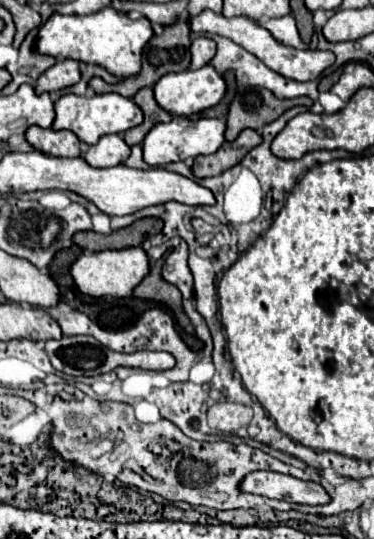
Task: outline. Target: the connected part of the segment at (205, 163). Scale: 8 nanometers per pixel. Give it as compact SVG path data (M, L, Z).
M245 129L233 143L225 141L221 145L221 149L217 149L211 155L199 155L193 163L193 173L195 177L203 179L203 177L213 177L213 175L221 175L223 171L231 169L233 165L241 163L241 159L259 143L263 141L263 137L255 131L255 129Z

